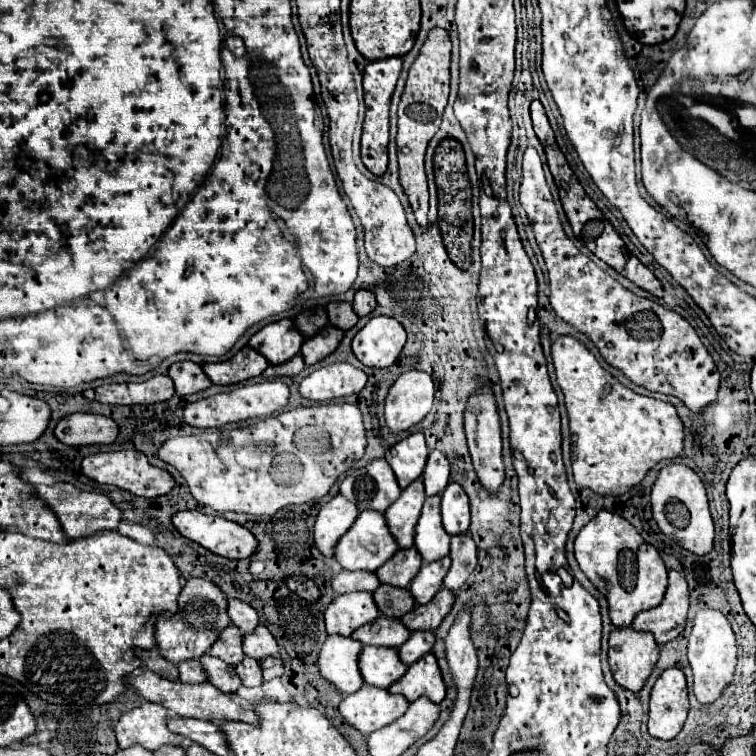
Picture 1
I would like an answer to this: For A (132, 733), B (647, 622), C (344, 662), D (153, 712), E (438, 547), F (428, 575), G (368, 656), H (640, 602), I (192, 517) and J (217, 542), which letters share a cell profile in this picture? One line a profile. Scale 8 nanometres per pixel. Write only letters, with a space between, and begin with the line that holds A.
A D
B
C
E
F
G
H
I J

